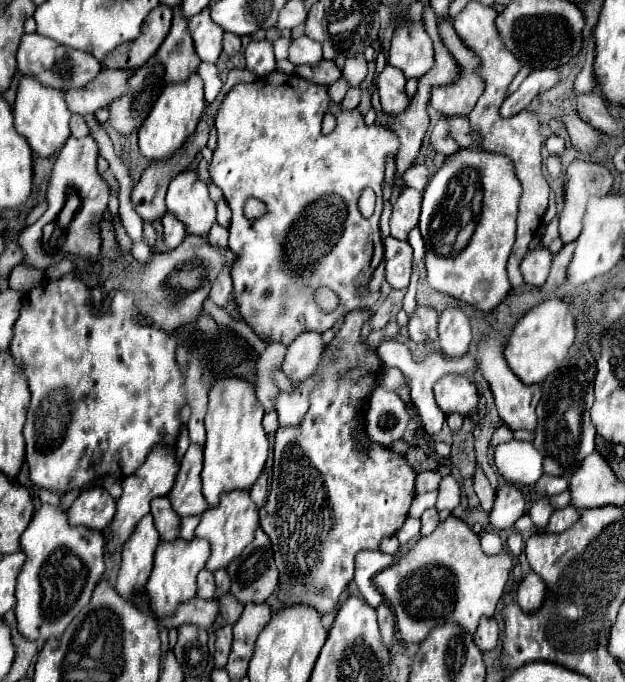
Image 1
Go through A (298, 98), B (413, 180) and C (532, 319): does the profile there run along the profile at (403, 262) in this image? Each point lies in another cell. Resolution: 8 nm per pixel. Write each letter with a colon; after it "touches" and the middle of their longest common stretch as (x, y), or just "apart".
A: touches (383, 249)
B: apart
C: apart

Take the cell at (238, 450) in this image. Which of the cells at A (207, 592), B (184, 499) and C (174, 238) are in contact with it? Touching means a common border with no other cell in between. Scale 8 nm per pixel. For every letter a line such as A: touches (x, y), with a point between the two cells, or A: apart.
A: apart
B: touches (201, 479)
C: apart

